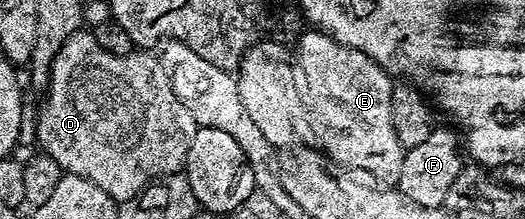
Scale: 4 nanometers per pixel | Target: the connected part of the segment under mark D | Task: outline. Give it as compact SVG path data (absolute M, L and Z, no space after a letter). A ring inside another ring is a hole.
M80 29L68 38L64 48L60 48L60 52L56 52L56 60L50 69L50 84L44 91L46 99L43 100L42 107L38 110L38 142L42 145L39 146L41 153L52 156L52 160L56 160L56 164L60 164L63 172L92 180L92 184L96 184L96 188L100 188L108 197L113 198L115 203L136 196L145 186L149 186L151 182L156 182L160 178L165 178L168 174L179 173L186 165L188 148L192 148L192 136L196 136L199 127L198 122L192 120L192 112L188 112L188 108L184 108L184 104L180 104L176 92L172 92L170 77L161 61L155 55L153 58L150 54L153 53L135 52L116 56L112 52L104 52L104 48L100 48L100 44L96 44L93 33L89 29Z

